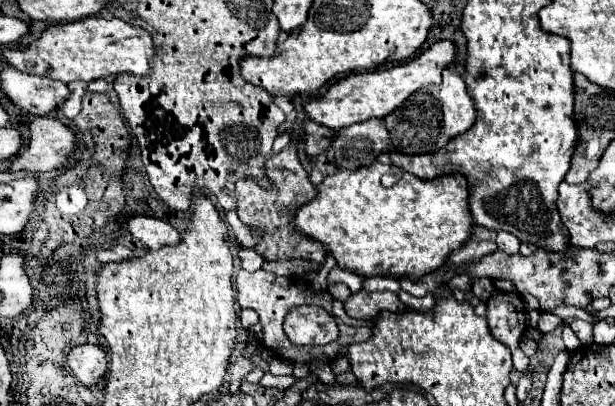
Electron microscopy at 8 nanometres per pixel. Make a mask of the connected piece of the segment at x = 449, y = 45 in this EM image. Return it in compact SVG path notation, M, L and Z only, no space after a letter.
M440 40L432 44L428 50L424 50L412 62L382 72L362 72L362 74L350 74L342 78L322 98L306 102L304 110L312 120L332 130L340 130L370 118L384 118L386 114L402 106L402 102L406 102L410 94L418 92L424 86L438 84L442 78L442 70L454 64L454 60L456 60L456 44L452 40Z

